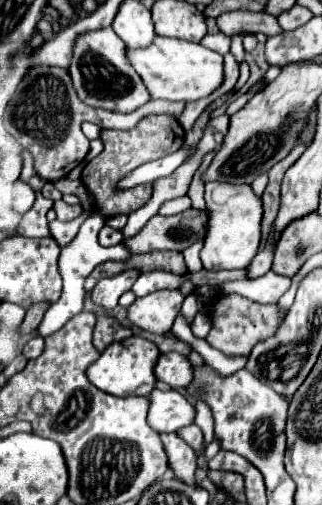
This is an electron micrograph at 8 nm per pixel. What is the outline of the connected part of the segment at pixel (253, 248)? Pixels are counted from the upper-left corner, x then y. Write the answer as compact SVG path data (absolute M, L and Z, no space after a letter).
M207 183L205 185L207 201L207 233L205 245L201 249L203 269L221 271L221 269L245 269L257 253L261 237L263 216L262 200L253 193L251 185L231 185L231 183Z

